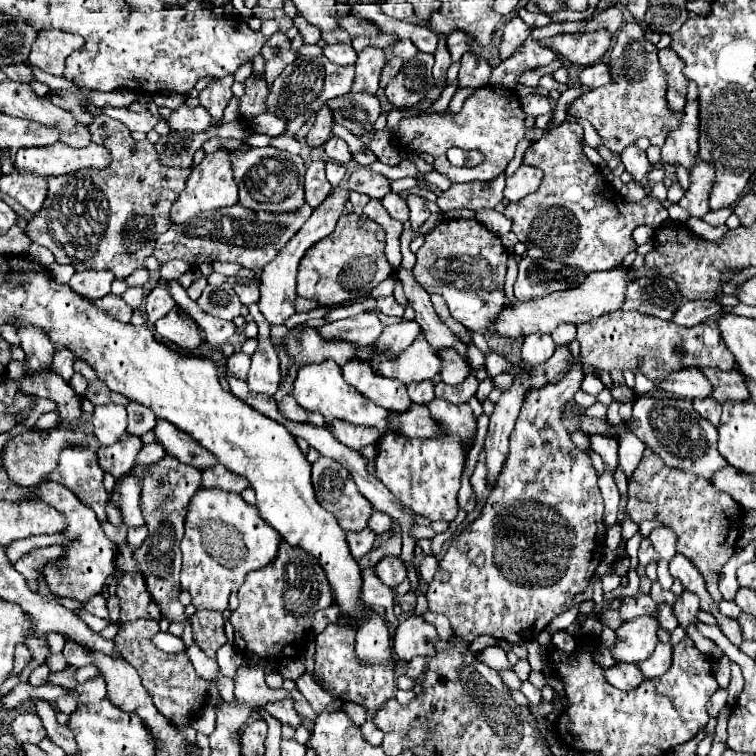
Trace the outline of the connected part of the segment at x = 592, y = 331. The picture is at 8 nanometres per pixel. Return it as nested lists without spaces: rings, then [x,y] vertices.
[[[618,309],[588,323],[580,323],[576,339],[582,347],[580,357],[584,359],[584,365],[606,371],[642,371],[652,383],[660,383],[662,379],[666,379],[666,375],[684,367],[716,367],[722,371],[732,371],[736,367],[732,353],[720,339],[718,323],[714,319],[706,319],[704,323],[688,329],[672,321],[642,315],[638,311]]]

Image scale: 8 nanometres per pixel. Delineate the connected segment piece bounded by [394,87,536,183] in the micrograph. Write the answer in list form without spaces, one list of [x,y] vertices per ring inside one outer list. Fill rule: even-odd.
[[[482,87],[476,89],[472,97],[464,101],[464,107],[460,113],[420,113],[408,119],[402,119],[400,125],[394,129],[396,143],[406,153],[428,153],[434,157],[434,169],[442,175],[446,175],[452,183],[470,183],[470,181],[488,181],[496,179],[496,175],[504,173],[506,165],[514,157],[516,143],[522,137],[536,137],[536,129],[524,127],[524,111],[520,109],[520,101],[514,91],[502,89],[502,87]],[[450,147],[460,149],[478,149],[486,155],[486,163],[472,167],[472,169],[460,169],[450,165],[446,159],[446,151]]]

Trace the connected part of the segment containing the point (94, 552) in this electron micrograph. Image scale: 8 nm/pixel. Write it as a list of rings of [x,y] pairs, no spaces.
[[[46,483],[38,489],[38,497],[44,499],[48,505],[58,509],[66,517],[68,529],[64,531],[64,535],[72,539],[72,543],[68,545],[68,551],[56,561],[56,567],[54,565],[44,567],[44,577],[46,577],[48,587],[56,595],[74,597],[78,601],[86,601],[98,595],[102,591],[106,577],[114,573],[116,545],[104,535],[94,511],[84,507],[84,503],[80,503],[80,499],[76,499],[76,495],[72,495],[72,491],[68,491],[64,485]]]

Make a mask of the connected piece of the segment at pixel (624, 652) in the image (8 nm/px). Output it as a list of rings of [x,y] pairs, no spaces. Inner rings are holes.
[[[636,617],[616,631],[612,657],[616,663],[640,663],[654,651],[658,637],[658,621],[654,617]]]

